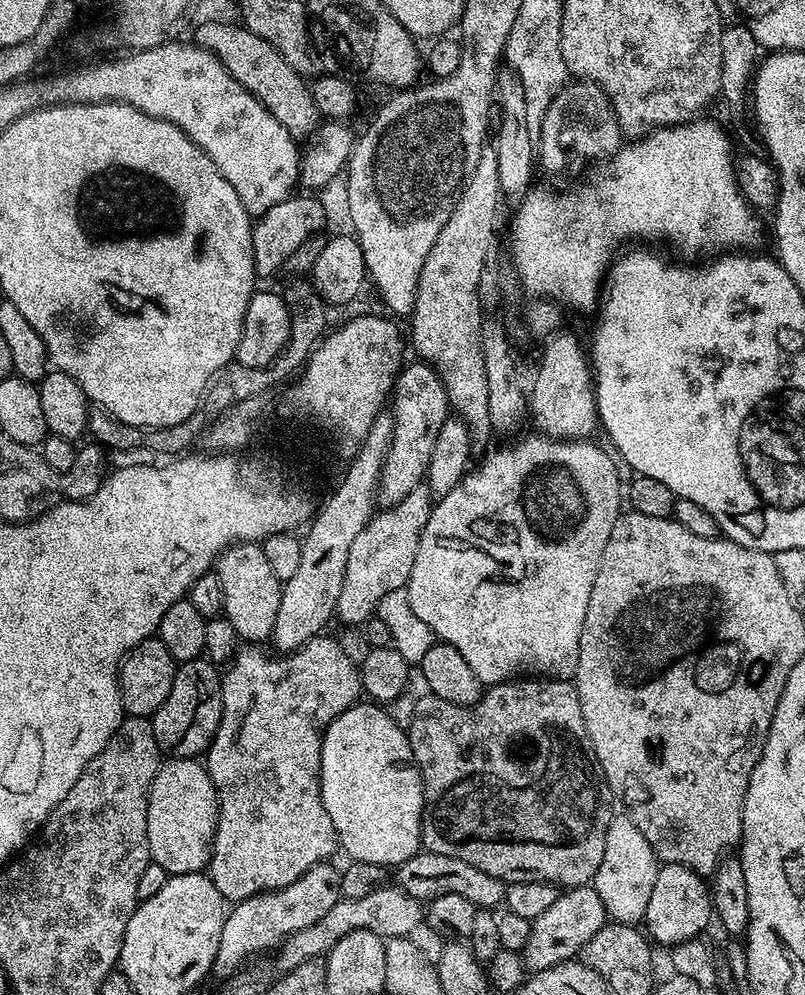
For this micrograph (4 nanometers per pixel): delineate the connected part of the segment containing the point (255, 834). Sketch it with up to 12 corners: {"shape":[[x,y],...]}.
{"shape":[[321,634],[237,651],[206,753],[225,901],[290,886],[338,841],[324,731],[361,699]]}

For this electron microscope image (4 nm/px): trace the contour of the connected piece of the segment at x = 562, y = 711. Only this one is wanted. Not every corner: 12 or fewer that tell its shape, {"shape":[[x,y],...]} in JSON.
{"shape":[[571,679],[431,694],[427,851],[595,881],[614,815]]}

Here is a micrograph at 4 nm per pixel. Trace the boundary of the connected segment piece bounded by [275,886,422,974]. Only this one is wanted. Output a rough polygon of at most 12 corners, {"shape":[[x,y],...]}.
{"shape":[[399,887],[342,898],[279,945],[277,973],[354,930],[411,937],[421,901]]}

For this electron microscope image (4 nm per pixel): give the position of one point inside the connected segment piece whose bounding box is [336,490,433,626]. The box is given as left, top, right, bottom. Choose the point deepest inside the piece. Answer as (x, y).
(380, 560)

